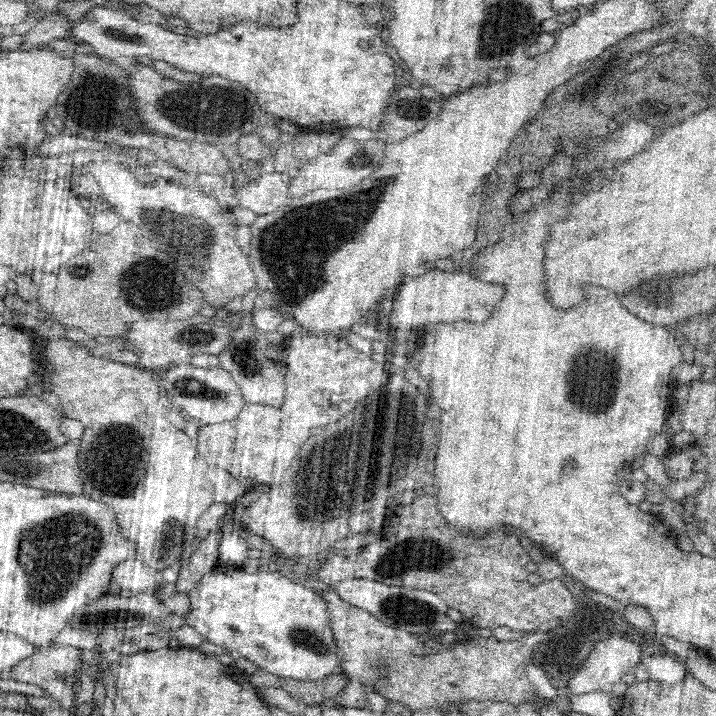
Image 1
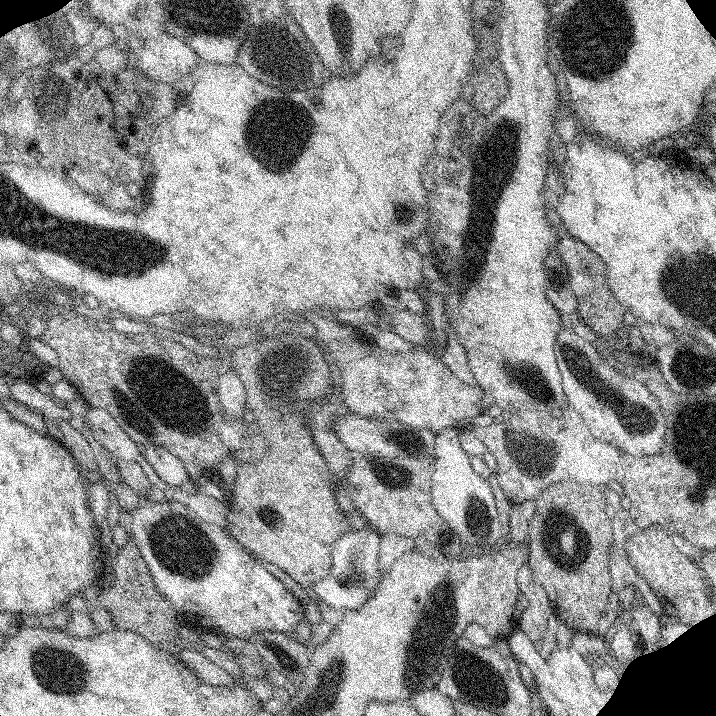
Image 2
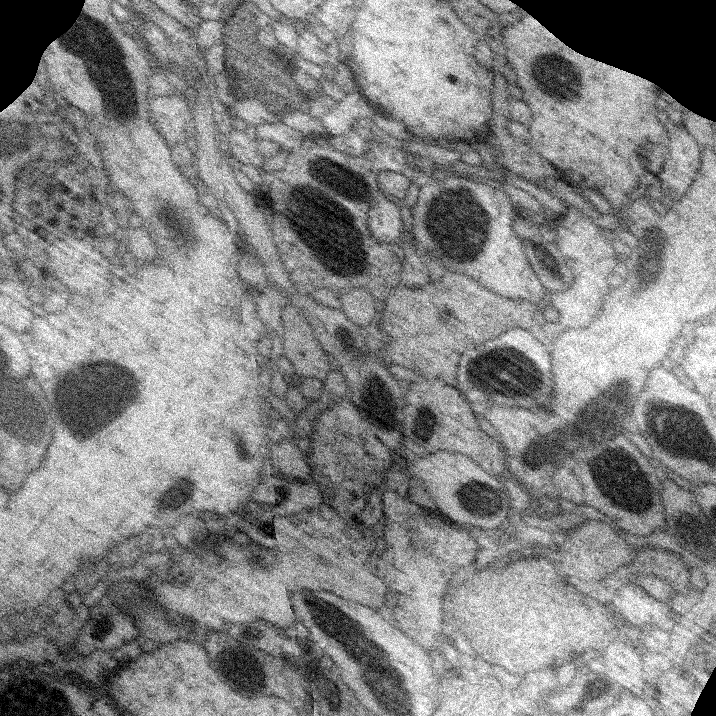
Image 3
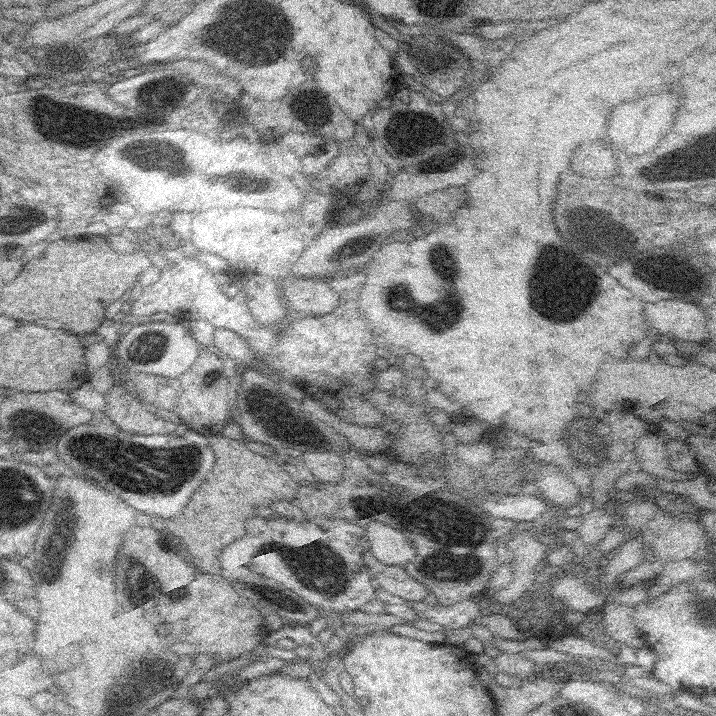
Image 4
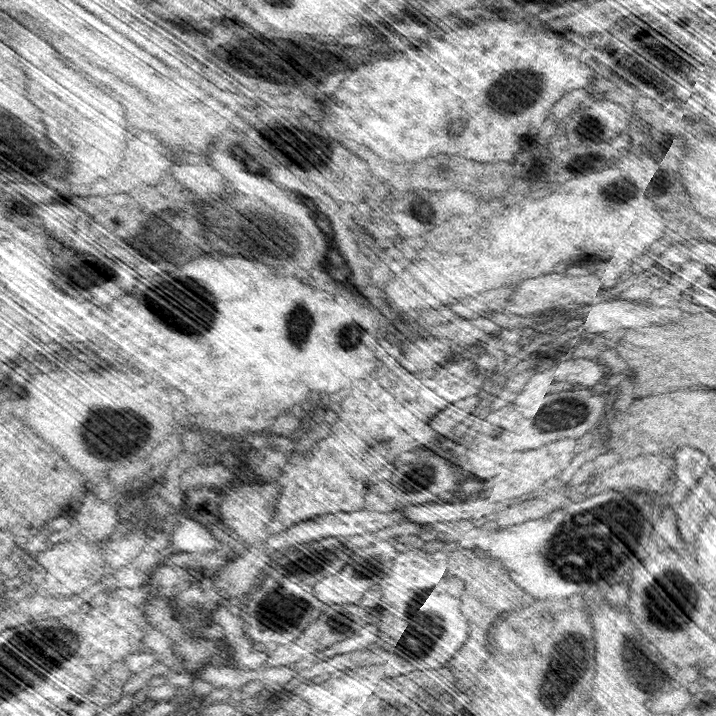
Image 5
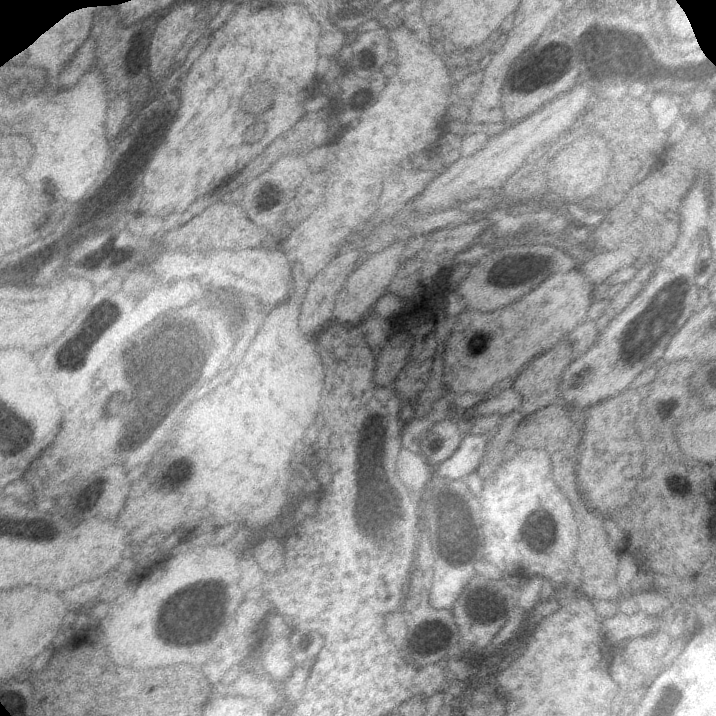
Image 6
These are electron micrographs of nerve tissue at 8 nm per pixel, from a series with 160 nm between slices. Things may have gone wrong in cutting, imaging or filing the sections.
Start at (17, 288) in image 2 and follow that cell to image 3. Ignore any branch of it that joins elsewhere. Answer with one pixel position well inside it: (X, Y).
(171, 115)

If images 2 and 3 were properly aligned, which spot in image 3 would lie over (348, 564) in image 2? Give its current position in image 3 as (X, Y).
(498, 356)

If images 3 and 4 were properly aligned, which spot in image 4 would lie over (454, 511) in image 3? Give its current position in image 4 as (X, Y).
(164, 336)

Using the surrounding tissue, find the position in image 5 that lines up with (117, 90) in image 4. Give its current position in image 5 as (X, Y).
(622, 112)

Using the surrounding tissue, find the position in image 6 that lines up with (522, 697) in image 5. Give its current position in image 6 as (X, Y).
(660, 510)

